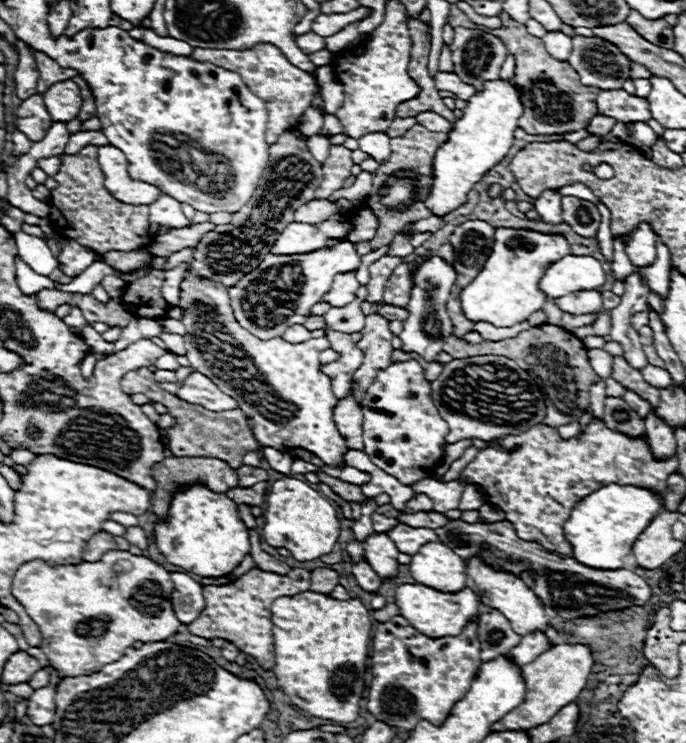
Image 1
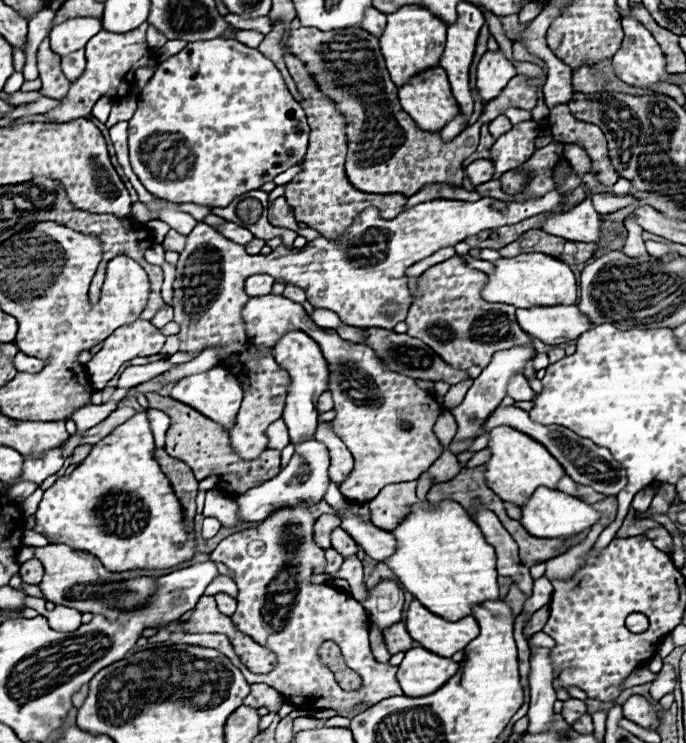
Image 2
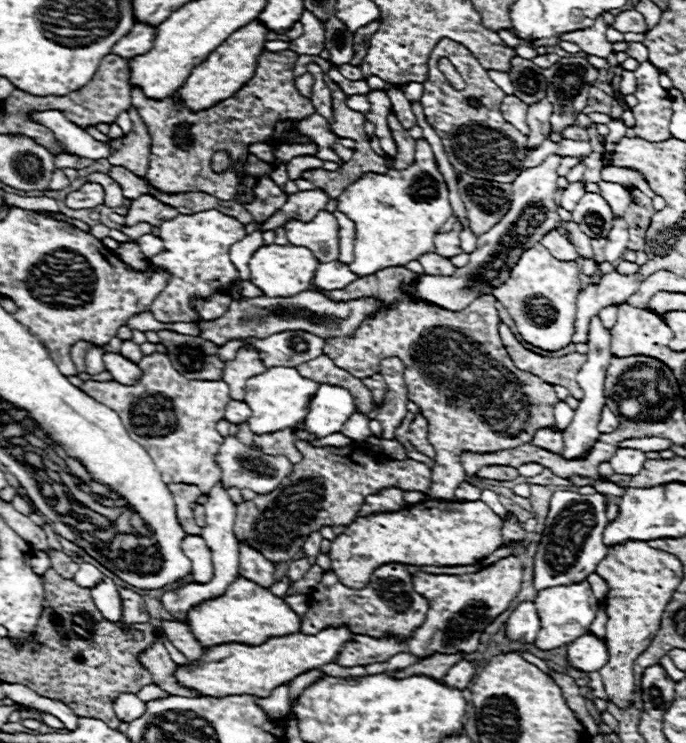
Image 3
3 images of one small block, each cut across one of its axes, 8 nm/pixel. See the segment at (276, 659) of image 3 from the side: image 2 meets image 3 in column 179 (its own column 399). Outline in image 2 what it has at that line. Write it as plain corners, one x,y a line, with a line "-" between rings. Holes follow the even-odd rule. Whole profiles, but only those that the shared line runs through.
412,648
398,668
398,682
408,698
428,696
442,688
456,674
458,666
452,658
438,656
424,648

